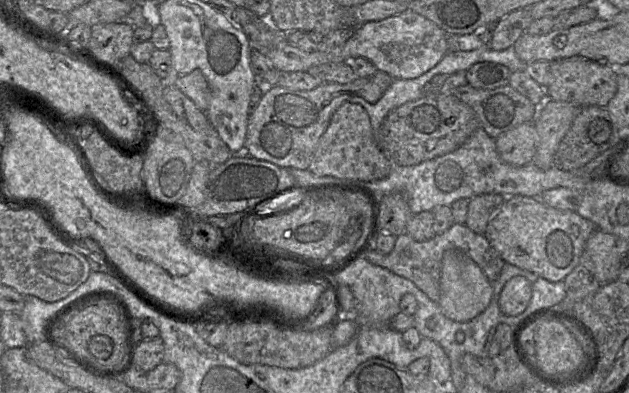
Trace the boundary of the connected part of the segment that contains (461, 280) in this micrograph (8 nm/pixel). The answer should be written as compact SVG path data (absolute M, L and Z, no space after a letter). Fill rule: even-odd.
M449 249L443 254L439 278L439 306L443 314L457 322L466 322L483 312L491 302L493 286L482 269L464 252Z

